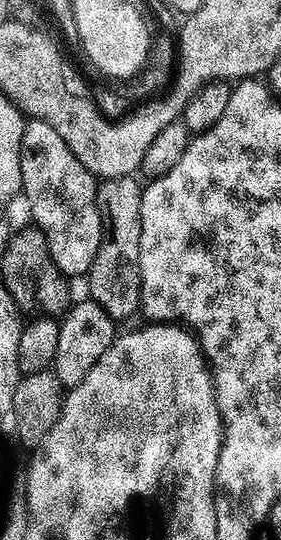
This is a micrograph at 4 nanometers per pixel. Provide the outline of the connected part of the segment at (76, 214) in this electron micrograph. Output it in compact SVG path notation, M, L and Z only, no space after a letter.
M29 119L23 129L21 172L23 199L29 202L29 211L33 214L32 222L41 230L43 237L47 237L47 249L51 249L51 261L55 261L55 265L66 277L88 276L95 261L95 253L99 253L101 244L101 214L97 208L98 180L79 162L75 153L67 149L63 137L59 137L59 133L51 129L51 125L38 119Z

